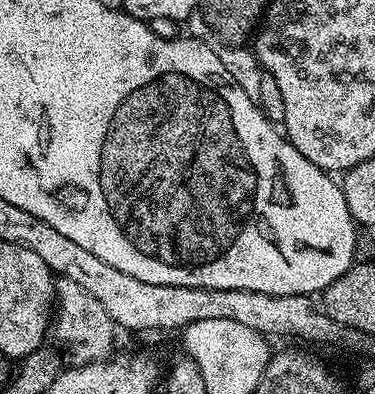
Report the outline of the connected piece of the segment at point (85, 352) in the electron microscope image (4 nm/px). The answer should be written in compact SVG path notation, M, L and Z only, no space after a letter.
M57 278L55 282L55 313L51 319L51 338L67 355L74 367L86 366L89 362L104 362L114 353L113 341L119 334L118 327L107 314L102 304L87 292L87 288L75 284L75 280Z

